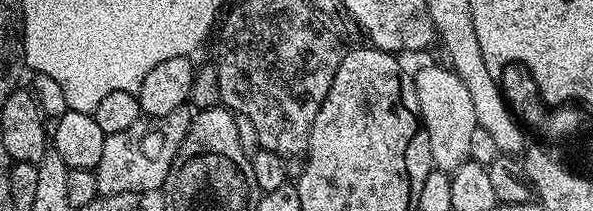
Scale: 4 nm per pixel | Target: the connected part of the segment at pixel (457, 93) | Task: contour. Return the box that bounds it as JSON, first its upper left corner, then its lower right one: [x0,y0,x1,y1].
[411,67,477,172]

